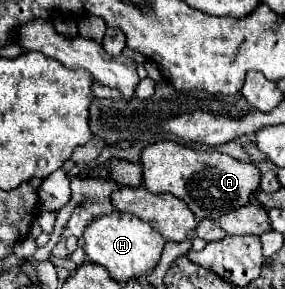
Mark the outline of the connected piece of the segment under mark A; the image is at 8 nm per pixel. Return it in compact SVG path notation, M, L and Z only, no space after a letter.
M172 140L150 144L140 154L142 186L150 192L168 192L184 200L196 218L218 220L228 210L246 206L250 194L260 186L260 170L250 162L240 162L220 152L200 152L188 146L180 146Z

